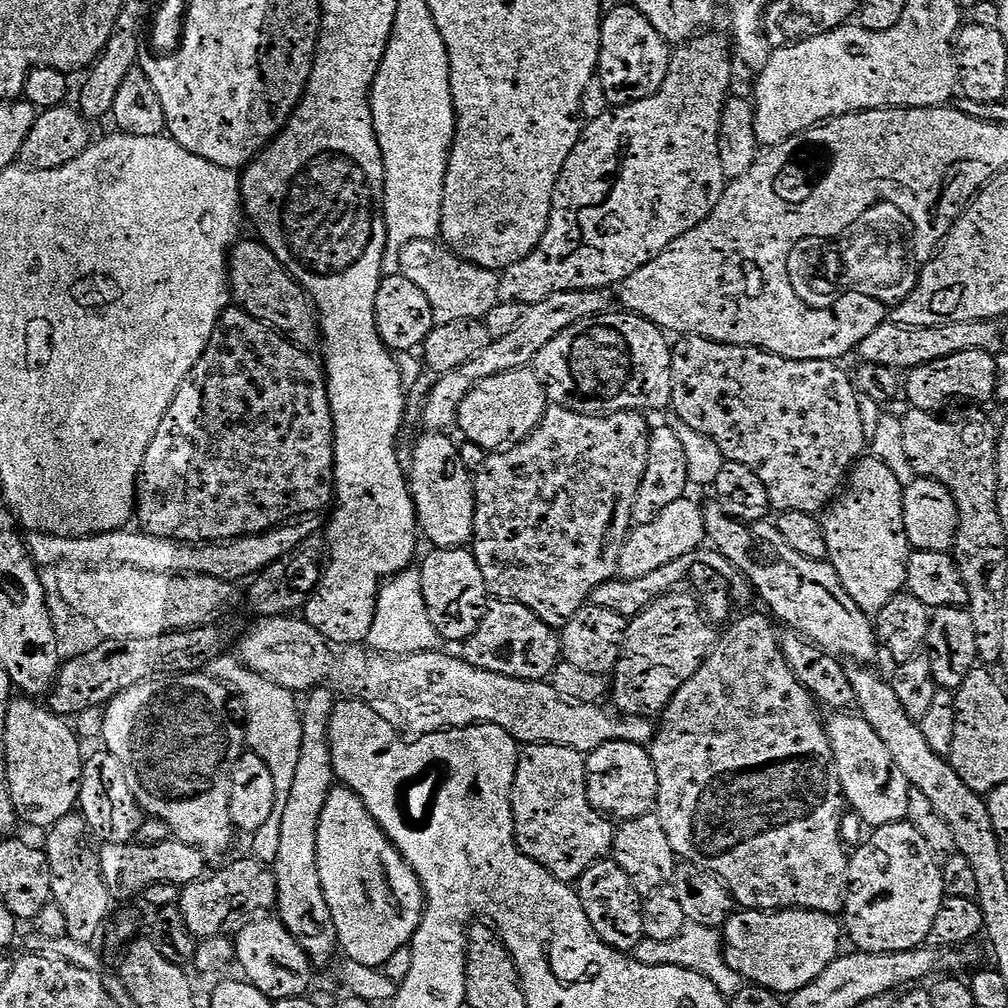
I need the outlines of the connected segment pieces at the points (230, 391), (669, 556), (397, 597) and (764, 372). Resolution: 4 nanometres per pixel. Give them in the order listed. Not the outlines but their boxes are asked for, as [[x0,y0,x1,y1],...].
[[135,308,334,544],[618,498,706,580],[367,567,445,656],[671,336,866,514]]

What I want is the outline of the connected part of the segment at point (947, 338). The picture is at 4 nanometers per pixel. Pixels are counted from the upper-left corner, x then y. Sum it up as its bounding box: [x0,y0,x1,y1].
[855,320,1002,370]

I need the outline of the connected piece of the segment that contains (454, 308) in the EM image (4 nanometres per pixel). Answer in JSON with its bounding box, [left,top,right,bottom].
[399,240,500,324]

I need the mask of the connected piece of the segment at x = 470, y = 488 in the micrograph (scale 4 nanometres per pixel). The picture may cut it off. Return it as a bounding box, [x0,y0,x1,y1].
[410,430,475,549]

